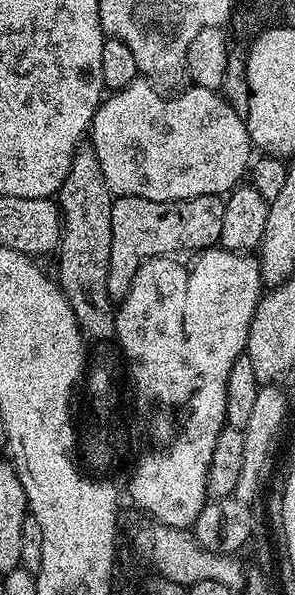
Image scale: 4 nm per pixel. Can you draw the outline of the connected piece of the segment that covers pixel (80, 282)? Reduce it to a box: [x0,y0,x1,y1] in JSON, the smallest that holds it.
[56,148,116,338]

